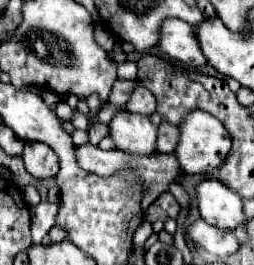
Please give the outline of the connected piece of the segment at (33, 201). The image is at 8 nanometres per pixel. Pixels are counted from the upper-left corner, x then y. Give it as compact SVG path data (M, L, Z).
M27 185L27 187L23 187L23 201L33 209L33 207L37 207L39 205L39 201L41 201L41 197L39 197L39 191L33 187L33 185Z

